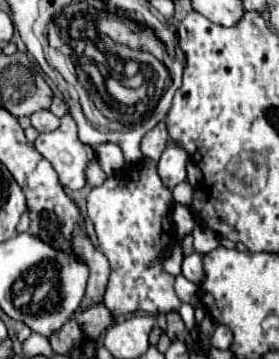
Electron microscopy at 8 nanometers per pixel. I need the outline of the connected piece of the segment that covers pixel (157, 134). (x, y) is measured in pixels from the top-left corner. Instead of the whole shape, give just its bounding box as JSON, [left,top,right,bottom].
[141,121,169,161]

